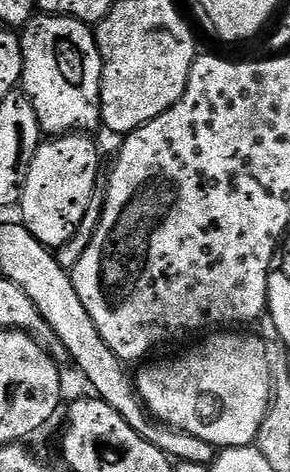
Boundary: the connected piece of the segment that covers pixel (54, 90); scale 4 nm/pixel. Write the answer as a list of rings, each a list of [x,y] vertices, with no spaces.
[[[35,16],[21,31],[21,93],[36,108],[43,135],[61,136],[75,132],[94,132],[102,121],[100,84],[102,57],[95,31],[75,18]]]

